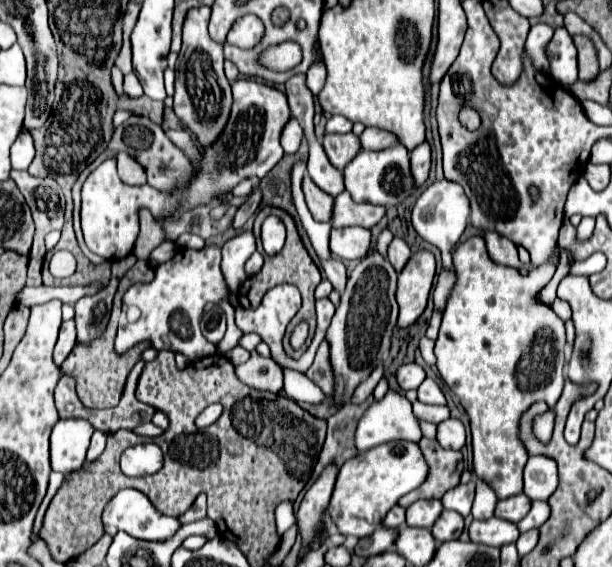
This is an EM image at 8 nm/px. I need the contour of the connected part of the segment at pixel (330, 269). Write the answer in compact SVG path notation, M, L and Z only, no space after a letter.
M327 260L327 262L321 262L321 266L323 266L325 278L329 278L331 284L335 286L335 290L339 294L343 294L345 286L347 286L347 270L345 270L343 262L341 260Z

